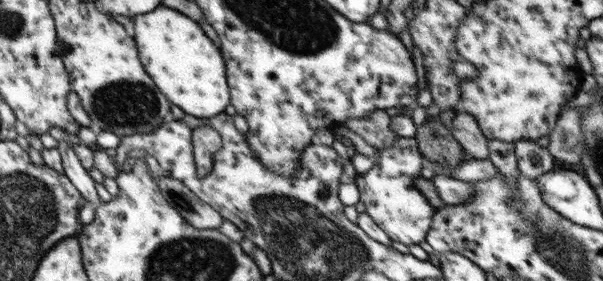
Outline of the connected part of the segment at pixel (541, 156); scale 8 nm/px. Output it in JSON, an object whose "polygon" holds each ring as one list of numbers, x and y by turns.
{"polygon":[[516,140,515,153,519,172,528,178,537,179,554,168,554,158,547,148,538,145,534,140]]}

